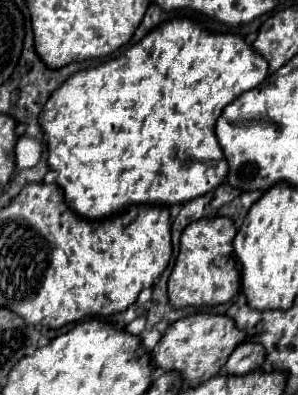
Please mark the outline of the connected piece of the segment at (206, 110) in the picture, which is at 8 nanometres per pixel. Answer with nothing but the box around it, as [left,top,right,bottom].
[40,16,268,220]

